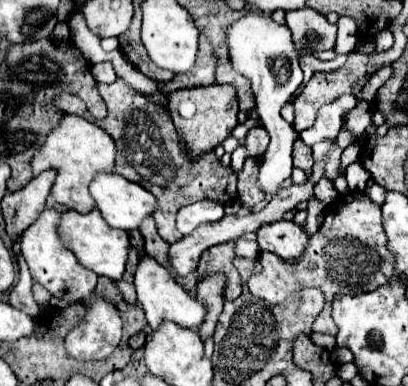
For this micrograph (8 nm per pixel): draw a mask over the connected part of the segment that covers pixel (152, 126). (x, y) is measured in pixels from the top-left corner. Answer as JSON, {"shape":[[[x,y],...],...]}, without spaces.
{"shape":[[[117,79],[113,85],[99,83],[97,89],[107,105],[105,119],[95,119],[85,109],[85,103],[79,101],[75,95],[59,95],[57,107],[61,107],[65,113],[85,117],[95,125],[103,127],[109,135],[113,135],[117,143],[115,169],[125,179],[139,183],[141,187],[145,187],[157,197],[157,215],[153,217],[157,221],[159,235],[167,243],[179,241],[179,231],[175,229],[175,215],[183,205],[201,199],[211,199],[221,203],[231,203],[237,199],[237,175],[233,173],[233,169],[219,165],[213,151],[197,159],[189,159],[185,149],[181,149],[181,137],[171,121],[167,107],[151,103],[145,95],[137,93],[131,85],[125,85],[123,79]]]}

